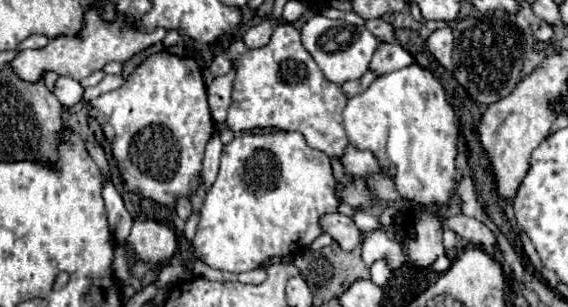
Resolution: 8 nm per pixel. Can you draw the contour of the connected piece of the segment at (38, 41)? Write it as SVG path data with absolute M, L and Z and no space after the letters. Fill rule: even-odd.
M35 34L35 36L29 36L27 40L23 40L23 42L17 46L17 50L21 52L21 50L27 50L27 48L43 48L43 46L47 46L47 44L49 44L49 38L47 38L47 36Z

